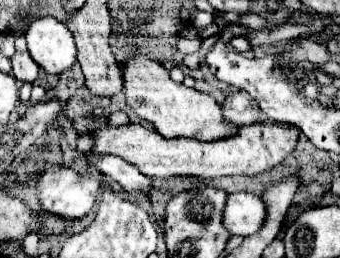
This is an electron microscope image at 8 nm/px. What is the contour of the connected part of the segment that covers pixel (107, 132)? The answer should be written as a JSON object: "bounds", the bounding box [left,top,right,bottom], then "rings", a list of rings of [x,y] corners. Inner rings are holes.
{"bounds":[90,123,300,179],"rings":[[[128,123],[124,127],[102,125],[98,129],[90,129],[94,137],[94,147],[90,149],[94,155],[116,155],[134,167],[142,175],[154,179],[168,177],[198,177],[198,179],[216,179],[224,175],[258,175],[270,171],[278,163],[282,163],[298,145],[300,129],[296,125],[278,125],[278,123],[256,123],[240,129],[236,137],[228,137],[224,141],[194,141],[194,139],[166,139],[154,129],[146,129],[142,125]]]}

